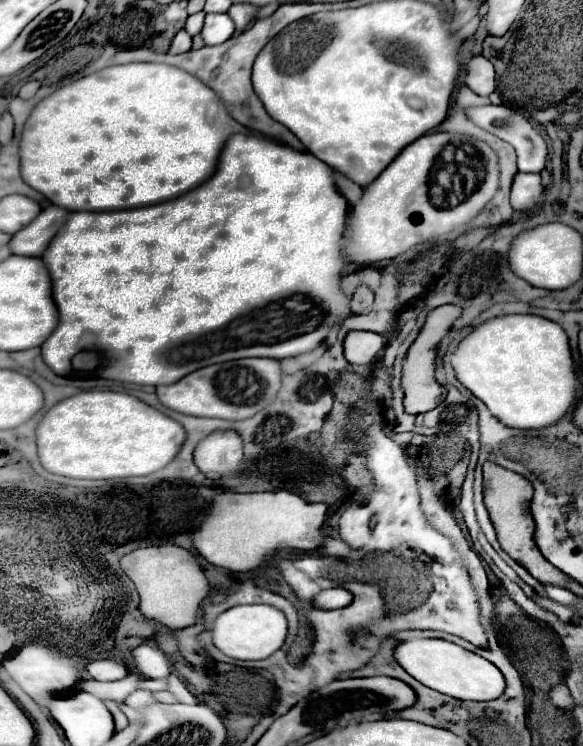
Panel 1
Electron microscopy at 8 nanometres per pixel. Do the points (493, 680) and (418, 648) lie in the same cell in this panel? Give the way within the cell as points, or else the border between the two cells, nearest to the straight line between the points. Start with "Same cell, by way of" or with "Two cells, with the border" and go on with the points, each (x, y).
Same cell, by way of (453, 666)

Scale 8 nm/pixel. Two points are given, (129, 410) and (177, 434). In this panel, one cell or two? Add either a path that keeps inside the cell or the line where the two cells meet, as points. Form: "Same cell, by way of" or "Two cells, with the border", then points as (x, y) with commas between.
Same cell, by way of (153, 424)

